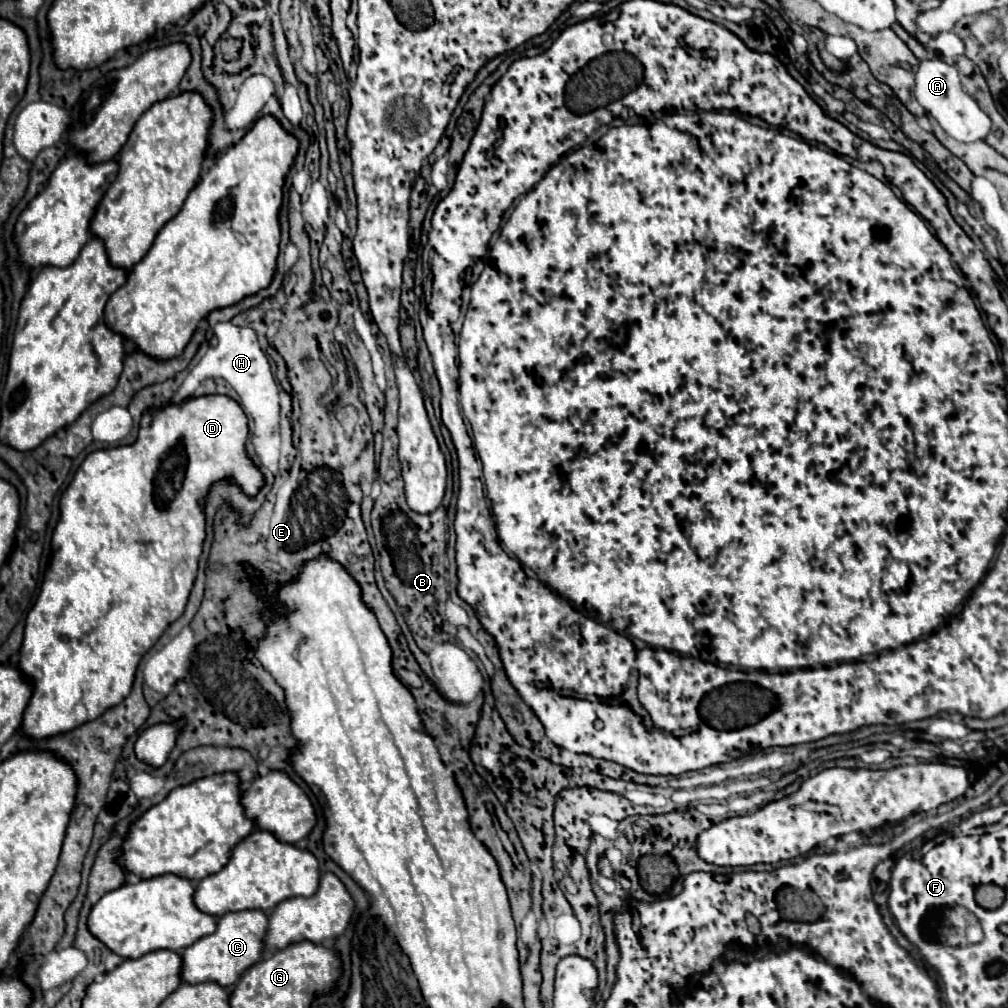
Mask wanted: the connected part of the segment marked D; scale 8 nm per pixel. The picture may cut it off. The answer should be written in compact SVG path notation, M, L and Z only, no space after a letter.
M219 394L217 396L199 396L199 398L185 400L183 404L169 404L163 410L145 412L143 420L141 420L141 430L139 430L137 442L133 446L97 450L97 452L91 452L83 460L73 482L69 484L69 488L61 496L61 518L59 518L57 528L53 530L53 540L51 540L53 560L51 560L51 566L49 566L45 580L41 584L41 594L37 598L37 604L31 608L31 612L27 614L27 622L25 622L25 636L23 636L21 656L19 656L17 666L23 674L23 678L29 684L33 684L33 692L31 692L31 698L25 708L23 722L21 722L21 730L29 738L41 740L41 738L57 736L59 732L71 732L71 728L77 728L79 724L99 718L107 708L113 708L115 704L119 704L119 700L127 698L127 692L131 692L131 684L135 680L135 670L137 670L143 654L159 640L159 636L165 632L165 628L171 622L175 622L185 610L189 592L195 582L197 562L199 562L203 540L205 540L205 514L201 508L201 500L207 496L211 482L221 480L221 478L233 478L235 484L239 484L247 496L255 496L259 492L259 488L263 486L263 474L259 472L259 468L255 468L255 464L251 464L251 460L247 460L247 454L245 454L247 436L249 436L247 416L235 400L231 400L227 396L219 396Z

